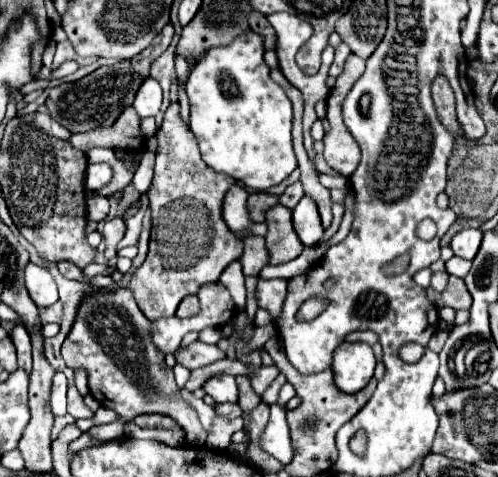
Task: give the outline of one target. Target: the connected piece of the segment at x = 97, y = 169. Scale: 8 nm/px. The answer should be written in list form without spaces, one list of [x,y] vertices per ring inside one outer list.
[[[88,164],[84,178],[86,178],[88,190],[98,190],[110,182],[112,168],[108,164]]]

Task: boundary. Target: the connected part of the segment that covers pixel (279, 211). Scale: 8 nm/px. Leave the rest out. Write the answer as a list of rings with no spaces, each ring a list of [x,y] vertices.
[[[274,206],[266,212],[266,224],[268,232],[264,236],[266,248],[270,252],[270,262],[272,266],[284,264],[294,260],[296,256],[302,254],[302,244],[298,236],[292,232],[292,212],[284,206]]]

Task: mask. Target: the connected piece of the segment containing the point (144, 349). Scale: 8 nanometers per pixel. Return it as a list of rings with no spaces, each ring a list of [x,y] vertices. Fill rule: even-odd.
[[[120,288],[110,294],[100,292],[82,302],[76,322],[72,326],[72,332],[68,334],[68,338],[62,344],[62,358],[64,358],[66,366],[70,366],[72,370],[86,368],[88,370],[88,386],[90,386],[92,396],[100,402],[100,406],[106,406],[118,414],[118,418],[114,422],[88,430],[92,440],[106,442],[106,440],[114,440],[114,438],[122,436],[124,424],[134,420],[140,414],[166,414],[166,416],[174,418],[186,430],[190,444],[204,444],[206,430],[200,426],[196,412],[182,400],[180,388],[174,382],[174,374],[164,364],[164,354],[150,340],[150,320],[146,320],[146,316],[140,312],[140,308],[128,288],[126,290]]]

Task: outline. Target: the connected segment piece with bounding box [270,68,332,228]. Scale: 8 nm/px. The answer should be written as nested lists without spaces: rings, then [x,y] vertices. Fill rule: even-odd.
[[[274,68],[270,72],[272,80],[284,88],[286,96],[292,100],[294,104],[294,126],[292,126],[292,138],[294,138],[294,152],[298,158],[298,168],[302,170],[300,182],[304,186],[304,192],[316,202],[320,218],[322,218],[322,226],[328,228],[332,224],[332,200],[330,200],[330,192],[328,188],[324,188],[318,180],[318,172],[314,168],[314,164],[310,162],[304,146],[302,146],[302,96],[300,92],[282,76],[282,72],[278,68]]]

